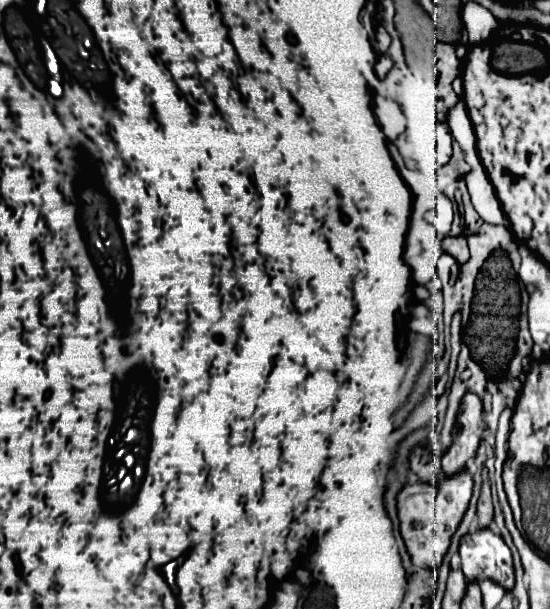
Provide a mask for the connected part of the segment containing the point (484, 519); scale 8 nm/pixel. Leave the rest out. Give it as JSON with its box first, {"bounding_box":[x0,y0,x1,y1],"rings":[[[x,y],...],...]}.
{"bounding_box":[477,467,494,526],"rings":[[[484,467],[482,471],[481,496],[477,502],[477,512],[479,512],[479,526],[489,526],[491,518],[494,517],[491,489],[488,478],[488,471]]]}

